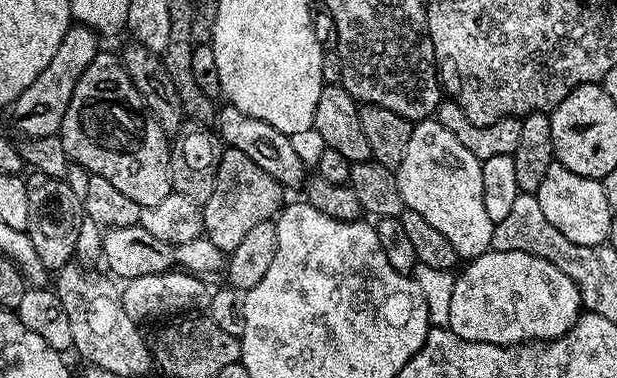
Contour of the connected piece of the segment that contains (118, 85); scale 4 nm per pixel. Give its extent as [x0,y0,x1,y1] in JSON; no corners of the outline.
[58,53,172,208]

